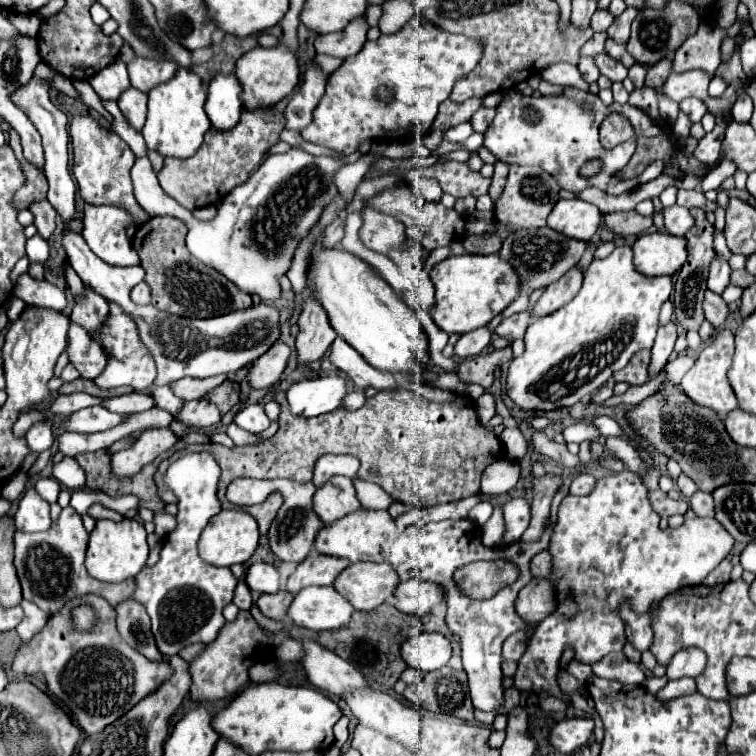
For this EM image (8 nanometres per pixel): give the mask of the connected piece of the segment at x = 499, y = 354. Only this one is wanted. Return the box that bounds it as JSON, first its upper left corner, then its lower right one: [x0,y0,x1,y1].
[458,342,512,386]

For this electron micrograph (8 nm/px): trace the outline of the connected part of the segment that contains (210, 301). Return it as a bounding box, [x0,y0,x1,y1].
[132,216,252,318]

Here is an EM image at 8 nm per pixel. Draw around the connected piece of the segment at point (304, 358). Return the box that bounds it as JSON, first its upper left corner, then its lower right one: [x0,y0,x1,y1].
[296,296,338,364]

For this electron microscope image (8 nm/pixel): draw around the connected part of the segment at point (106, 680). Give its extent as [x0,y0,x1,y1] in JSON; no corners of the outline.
[12,596,172,734]

